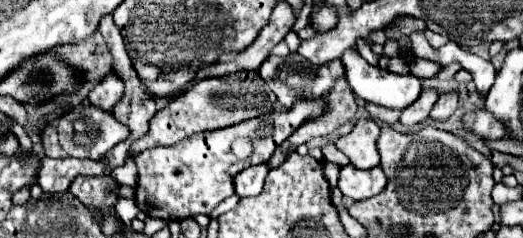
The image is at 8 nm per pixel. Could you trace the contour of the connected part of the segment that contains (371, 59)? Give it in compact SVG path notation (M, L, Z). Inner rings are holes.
M357 38L355 44L358 47L359 54L370 64L378 65L379 56L376 55L363 38Z

